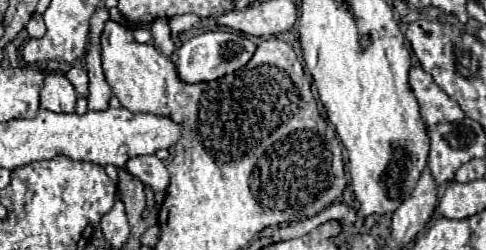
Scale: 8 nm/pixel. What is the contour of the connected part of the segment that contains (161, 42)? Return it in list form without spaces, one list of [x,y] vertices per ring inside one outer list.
[[[163,17],[163,19],[155,19],[151,23],[151,33],[153,33],[153,39],[155,39],[155,45],[165,53],[165,55],[171,55],[175,51],[175,45],[171,41],[171,31],[169,31],[169,19]]]

